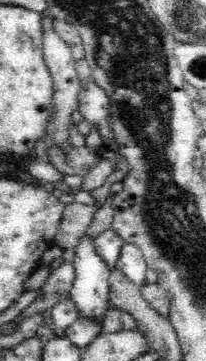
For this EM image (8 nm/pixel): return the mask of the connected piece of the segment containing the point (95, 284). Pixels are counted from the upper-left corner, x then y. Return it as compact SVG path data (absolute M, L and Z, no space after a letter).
M85 234L80 238L72 262L75 278L68 290L77 306L79 317L89 317L102 324L102 318L110 304L109 276L112 269L95 252L95 239Z

